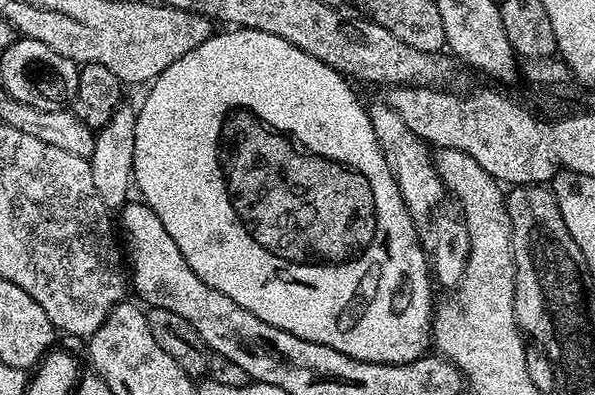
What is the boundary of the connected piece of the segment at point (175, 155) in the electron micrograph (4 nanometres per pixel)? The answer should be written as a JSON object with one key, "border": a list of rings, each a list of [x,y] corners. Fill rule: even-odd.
{"border":[[[226,29],[223,31],[226,31],[223,35],[221,33],[211,35],[208,41],[204,41],[196,49],[192,49],[192,53],[184,53],[184,57],[180,57],[180,61],[172,61],[172,65],[168,65],[168,69],[164,69],[164,73],[160,73],[149,84],[150,92],[147,93],[142,107],[137,108],[134,183],[137,194],[138,191],[142,194],[139,195],[141,202],[148,204],[156,213],[156,217],[160,217],[160,225],[164,225],[164,229],[168,229],[168,237],[172,237],[172,241],[176,241],[176,246],[180,248],[180,253],[184,253],[184,261],[188,261],[192,273],[196,273],[196,277],[200,277],[200,281],[212,285],[212,289],[220,289],[220,293],[224,293],[224,297],[232,297],[232,301],[236,301],[236,305],[248,309],[248,313],[256,313],[256,317],[260,317],[260,321],[268,321],[268,325],[276,325],[276,329],[284,329],[304,341],[316,341],[316,345],[328,345],[328,349],[336,349],[356,361],[411,363],[421,359],[423,355],[427,354],[432,343],[432,316],[436,306],[435,300],[430,300],[432,272],[426,253],[422,249],[422,243],[418,240],[412,217],[404,205],[404,197],[400,197],[400,189],[392,177],[392,169],[388,169],[388,161],[384,161],[380,141],[376,141],[376,133],[372,129],[369,110],[364,103],[362,107],[361,101],[354,96],[347,76],[341,75],[339,71],[333,71],[324,61],[304,53],[304,49],[296,49],[296,45],[284,41],[284,37],[276,37],[272,33],[249,29]]]}

